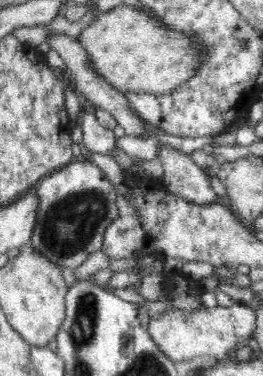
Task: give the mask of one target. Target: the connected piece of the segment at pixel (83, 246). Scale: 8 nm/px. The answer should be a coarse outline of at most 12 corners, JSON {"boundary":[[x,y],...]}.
{"boundary":[[73,160],[36,186],[30,245],[75,270],[120,217],[117,190]]}

